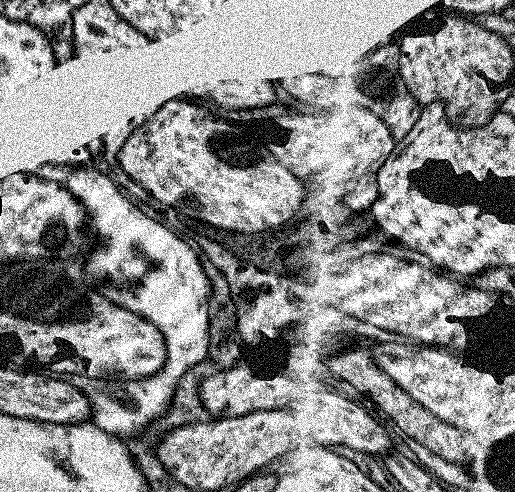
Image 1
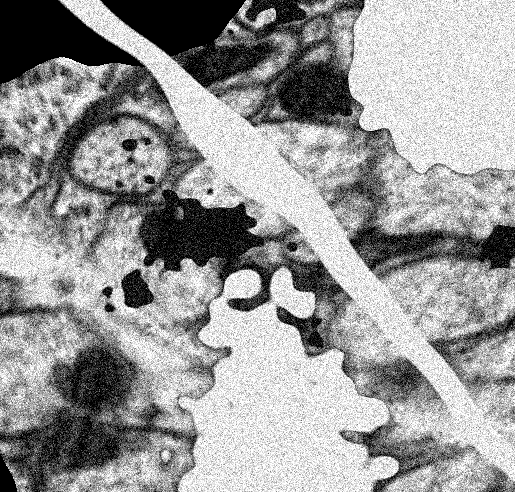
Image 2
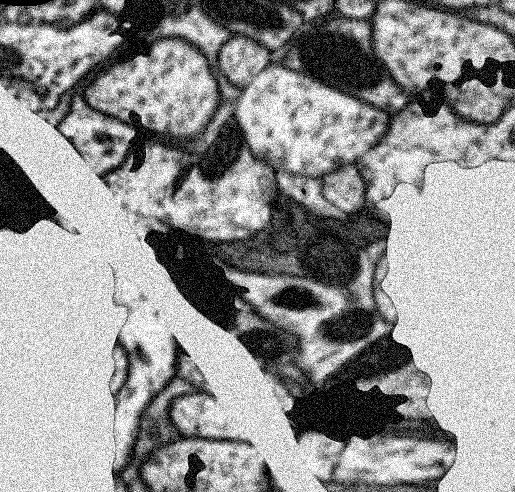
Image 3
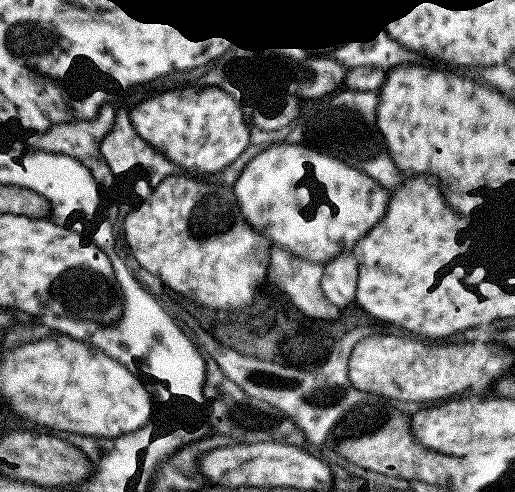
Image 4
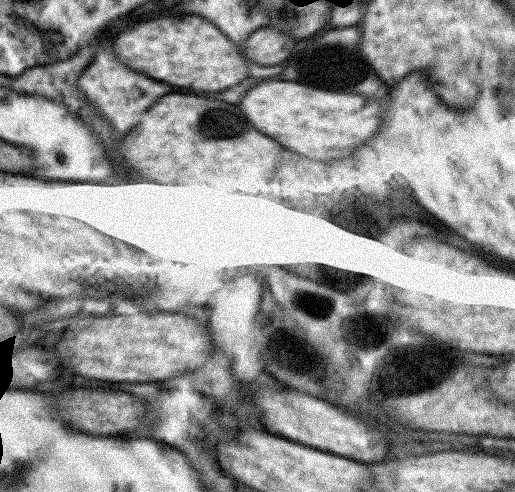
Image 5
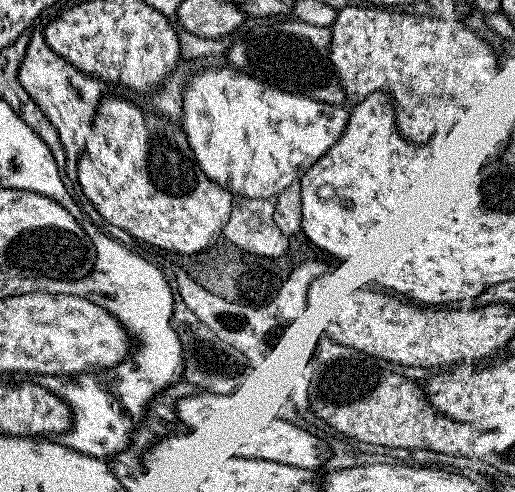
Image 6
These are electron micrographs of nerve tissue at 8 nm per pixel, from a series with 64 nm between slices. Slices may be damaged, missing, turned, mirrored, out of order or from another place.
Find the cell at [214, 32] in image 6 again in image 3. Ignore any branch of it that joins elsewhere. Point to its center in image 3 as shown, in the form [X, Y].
[241, 59]

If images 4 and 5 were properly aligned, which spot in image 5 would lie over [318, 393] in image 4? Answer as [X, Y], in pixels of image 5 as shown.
[348, 325]

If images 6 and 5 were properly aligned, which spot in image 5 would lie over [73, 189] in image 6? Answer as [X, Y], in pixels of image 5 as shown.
[123, 163]

